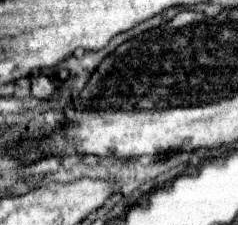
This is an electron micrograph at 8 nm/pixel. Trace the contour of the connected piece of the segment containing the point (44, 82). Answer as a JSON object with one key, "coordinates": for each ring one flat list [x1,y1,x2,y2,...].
{"coordinates":[[46,75,32,77,32,95,36,99,50,99,54,95,54,91,56,91,56,85]]}

